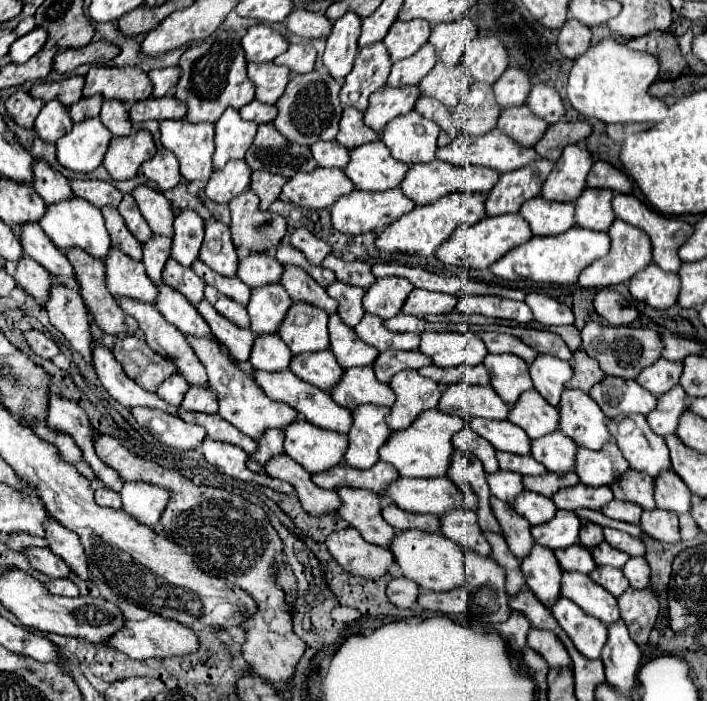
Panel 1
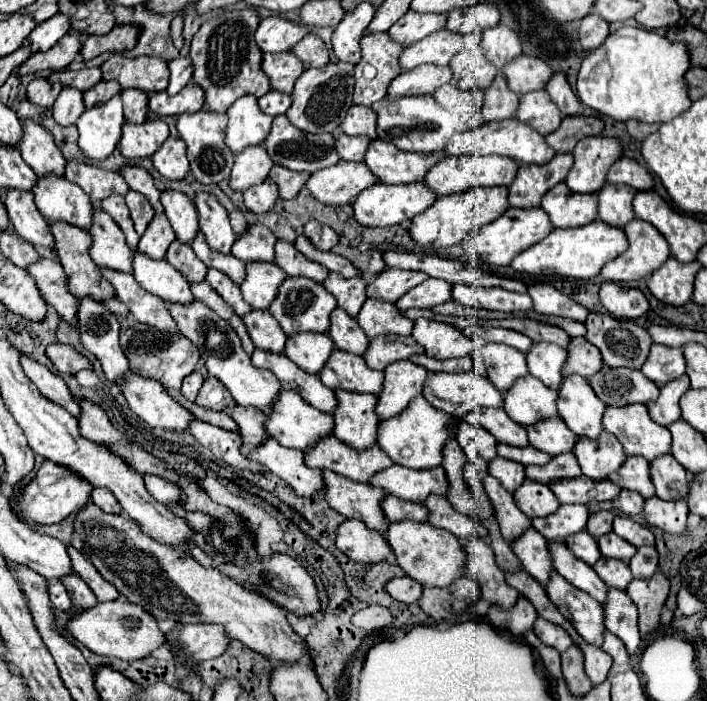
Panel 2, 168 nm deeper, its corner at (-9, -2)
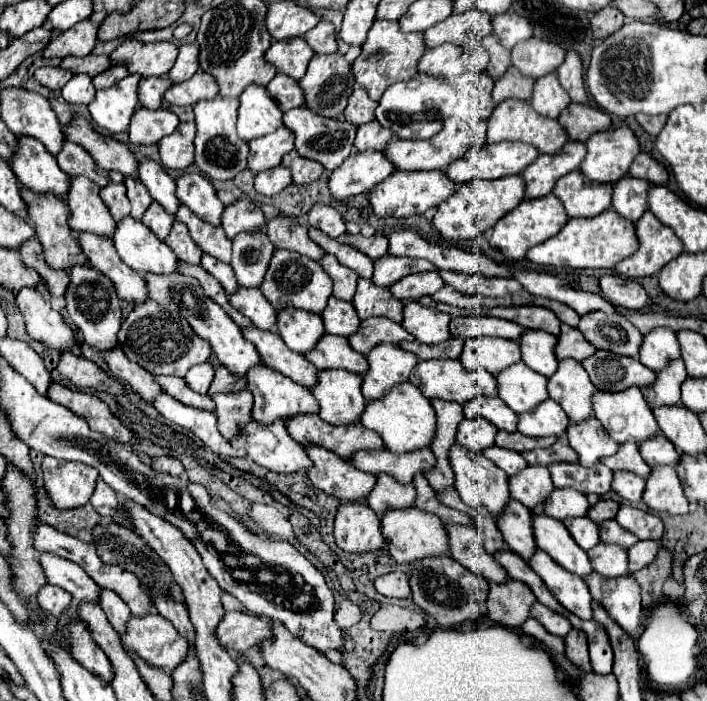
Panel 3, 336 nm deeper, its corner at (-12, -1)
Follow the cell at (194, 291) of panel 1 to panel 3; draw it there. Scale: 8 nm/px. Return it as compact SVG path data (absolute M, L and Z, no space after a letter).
M174 222L172 224L172 230L166 238L166 244L172 248L172 252L188 262L188 264L200 264L200 256L202 256L202 250L196 246L196 242L192 242L190 234L188 234L188 228L182 224L182 222Z

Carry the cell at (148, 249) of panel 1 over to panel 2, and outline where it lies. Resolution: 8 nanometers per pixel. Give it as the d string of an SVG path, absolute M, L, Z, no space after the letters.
M155 215L139 241L139 251L143 255L149 255L151 259L165 259L165 253L173 239L175 233L169 219L165 219L165 215Z

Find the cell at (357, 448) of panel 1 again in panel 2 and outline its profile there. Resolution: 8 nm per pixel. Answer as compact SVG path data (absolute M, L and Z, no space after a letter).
M337 391L335 395L339 399L339 407L333 415L333 435L355 451L367 451L377 443L377 397L349 391Z

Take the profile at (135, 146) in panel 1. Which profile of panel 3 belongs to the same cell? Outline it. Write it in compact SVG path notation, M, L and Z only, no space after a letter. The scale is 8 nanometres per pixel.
M138 108L130 120L130 142L132 144L156 144L164 136L172 134L176 126L180 124L178 116L168 110L168 108L158 108L158 110L148 110L148 108Z

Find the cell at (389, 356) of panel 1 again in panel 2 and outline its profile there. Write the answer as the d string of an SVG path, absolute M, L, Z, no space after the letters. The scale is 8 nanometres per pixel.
M377 337L371 341L369 351L365 353L365 361L371 369L385 371L385 367L393 361L409 359L417 353L425 353L425 349L417 341L403 341L403 339L391 339L391 337Z

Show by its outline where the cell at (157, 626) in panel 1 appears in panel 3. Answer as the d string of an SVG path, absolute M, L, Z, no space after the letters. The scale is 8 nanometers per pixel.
M226 612L216 636L232 656L238 656L244 650L258 648L264 640L272 640L272 628L266 618L248 612Z

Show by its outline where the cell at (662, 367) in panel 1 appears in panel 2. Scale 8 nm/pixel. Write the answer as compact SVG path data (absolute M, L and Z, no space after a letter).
M653 345L651 353L645 361L643 375L647 379L651 379L653 383L657 383L659 387L663 387L665 383L679 379L685 373L685 357L681 349L669 349L663 345Z

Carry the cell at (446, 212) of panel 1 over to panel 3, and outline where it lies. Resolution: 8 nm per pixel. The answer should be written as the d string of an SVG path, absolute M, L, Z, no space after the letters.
M520 176L498 178L492 182L472 180L460 184L458 190L438 206L432 224L446 240L468 240L490 230L504 214L514 210L514 206L518 206L522 198L524 198L524 180Z

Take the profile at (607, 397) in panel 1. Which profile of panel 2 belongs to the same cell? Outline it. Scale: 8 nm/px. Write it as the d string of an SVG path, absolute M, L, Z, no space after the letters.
M603 365L601 371L589 381L595 395L609 407L623 407L631 403L649 403L659 395L659 387L651 383L641 371Z

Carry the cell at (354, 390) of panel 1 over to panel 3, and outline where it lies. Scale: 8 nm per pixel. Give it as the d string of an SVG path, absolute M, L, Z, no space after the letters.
M324 334L324 340L316 344L316 350L310 350L306 354L306 360L310 360L318 370L328 368L344 368L356 374L364 374L368 370L368 362L364 354L360 356L352 346L348 346L346 338Z

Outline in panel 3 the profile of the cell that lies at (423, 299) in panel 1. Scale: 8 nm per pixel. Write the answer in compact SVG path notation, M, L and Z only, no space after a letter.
M424 272L424 274L410 274L408 278L396 282L396 286L390 288L392 296L406 302L406 300L418 300L420 296L432 296L436 290L444 286L444 280L440 274L434 272Z

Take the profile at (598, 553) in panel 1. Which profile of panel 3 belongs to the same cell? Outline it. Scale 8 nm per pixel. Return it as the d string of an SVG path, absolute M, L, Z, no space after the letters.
M616 520L600 524L600 540L610 542L610 544L618 544L622 548L630 548L638 542L638 538L628 534L628 530L624 530Z

